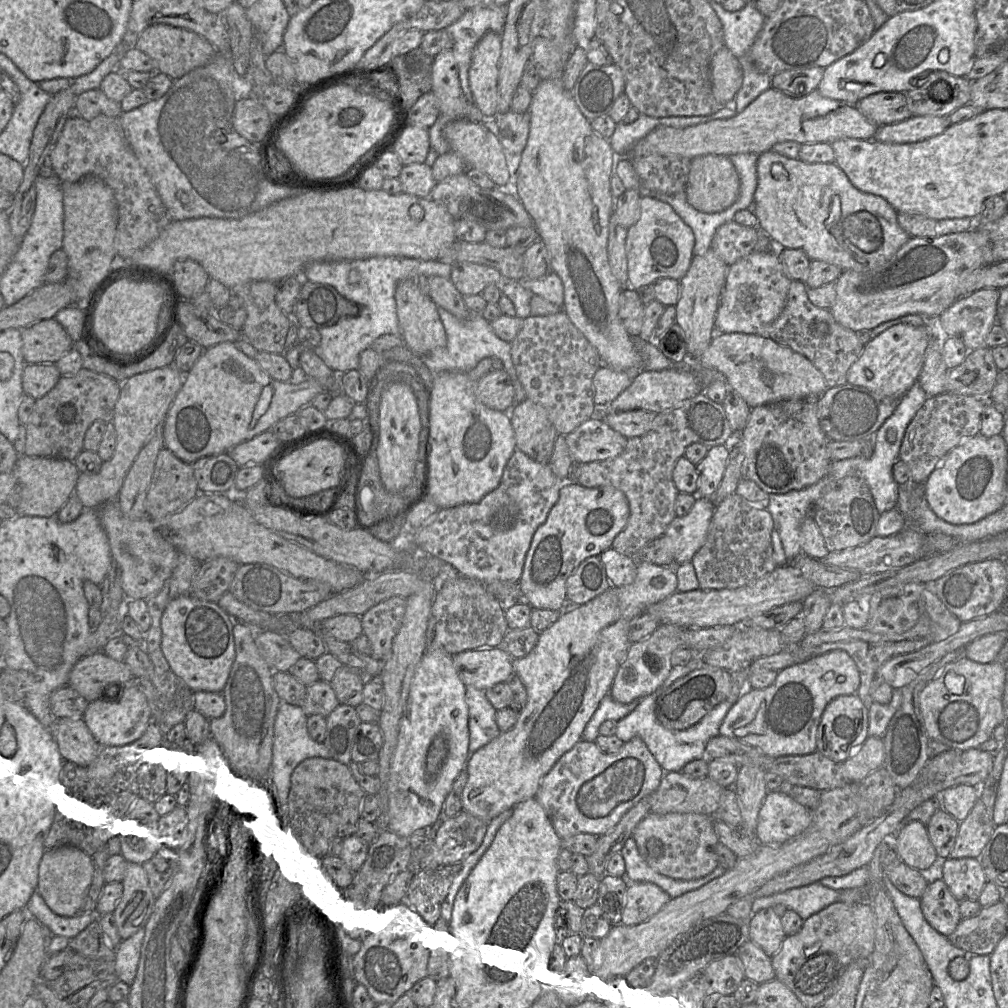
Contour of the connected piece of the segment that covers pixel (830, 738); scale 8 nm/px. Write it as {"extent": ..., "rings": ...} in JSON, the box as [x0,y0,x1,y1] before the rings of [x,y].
{"extent":[817,693,869,763],"rings":[[[855,693],[833,699],[825,708],[817,731],[817,751],[831,760],[842,763],[869,737],[869,708]]]}

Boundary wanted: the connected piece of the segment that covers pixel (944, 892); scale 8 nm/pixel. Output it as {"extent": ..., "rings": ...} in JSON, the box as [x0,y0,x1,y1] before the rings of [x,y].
{"extent":[920,876,962,937],"rings":[[[939,876],[930,879],[920,902],[927,922],[945,937],[949,937],[962,920],[960,902]]]}

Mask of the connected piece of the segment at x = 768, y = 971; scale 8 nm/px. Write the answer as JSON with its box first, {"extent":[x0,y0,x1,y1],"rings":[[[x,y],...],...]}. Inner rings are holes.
{"extent":[737,941,776,986],"rings":[[[747,941],[737,952],[746,980],[758,986],[776,979],[772,958],[752,941]]]}

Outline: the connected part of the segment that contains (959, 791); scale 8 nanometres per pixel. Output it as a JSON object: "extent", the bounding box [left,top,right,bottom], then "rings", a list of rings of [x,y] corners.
{"extent":[941,784,979,822],"rings":[[[960,784],[944,790],[941,794],[942,807],[959,822],[971,812],[979,798],[979,787]]]}

